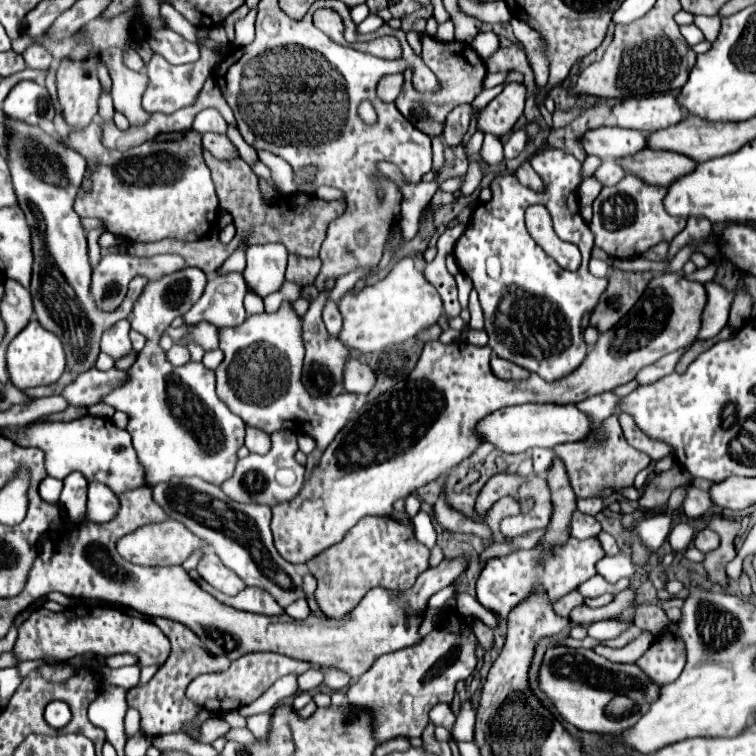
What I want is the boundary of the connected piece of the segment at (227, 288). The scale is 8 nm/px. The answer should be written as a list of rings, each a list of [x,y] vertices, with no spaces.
[[[228,272],[228,274],[218,274],[214,278],[208,280],[204,294],[200,296],[200,300],[188,310],[188,314],[184,316],[186,324],[198,324],[202,320],[214,324],[214,326],[240,326],[246,320],[246,312],[244,312],[244,294],[248,292],[248,286],[242,278],[240,272]]]

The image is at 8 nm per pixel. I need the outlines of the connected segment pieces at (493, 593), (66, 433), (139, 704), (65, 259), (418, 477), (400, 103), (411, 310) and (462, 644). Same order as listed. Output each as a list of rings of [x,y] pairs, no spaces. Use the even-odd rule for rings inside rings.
[[[570,538],[564,546],[558,546],[556,552],[546,558],[538,558],[538,552],[534,552],[534,550],[520,550],[520,552],[514,552],[508,556],[490,558],[476,582],[478,602],[484,604],[486,608],[494,610],[502,618],[508,618],[508,612],[530,594],[530,590],[536,582],[540,582],[546,588],[550,600],[556,600],[560,596],[576,590],[576,586],[580,586],[588,578],[592,578],[596,574],[594,564],[602,556],[604,556],[604,550],[596,538],[588,538],[588,540]]]
[[[84,416],[72,422],[44,422],[32,428],[18,428],[18,446],[36,446],[44,452],[46,472],[52,478],[64,480],[70,472],[82,472],[88,482],[102,482],[114,494],[146,486],[144,468],[136,460],[132,440],[126,430],[116,428],[114,422],[104,418]]]
[[[156,617],[153,620],[170,640],[170,656],[160,666],[160,670],[152,676],[152,680],[148,684],[130,688],[128,690],[128,696],[126,696],[128,706],[130,708],[136,708],[140,712],[140,718],[142,718],[140,720],[140,730],[142,730],[142,734],[146,734],[150,738],[160,736],[160,734],[181,731],[184,723],[185,725],[192,724],[196,720],[198,712],[200,712],[200,706],[196,706],[194,702],[190,702],[186,698],[186,694],[184,694],[186,692],[186,686],[200,672],[220,672],[220,670],[224,670],[226,664],[230,664],[230,660],[226,656],[214,656],[212,652],[208,652],[202,646],[200,638],[190,628],[186,628],[184,624],[162,617]],[[168,716],[170,716],[170,724],[166,724],[166,718]]]
[[[8,120],[8,134],[8,168],[12,184],[18,196],[18,206],[24,210],[32,228],[34,272],[30,292],[34,298],[34,312],[38,322],[60,338],[66,352],[68,372],[78,376],[96,364],[104,330],[118,320],[131,320],[133,306],[148,284],[148,278],[136,276],[132,279],[126,298],[114,312],[96,308],[90,294],[92,268],[88,262],[86,232],[80,226],[78,214],[72,210],[76,190],[86,172],[86,160],[78,152],[62,146],[60,138],[26,122]]]
[[[656,274],[648,284],[642,298],[634,304],[634,308],[608,332],[600,334],[596,346],[588,352],[586,360],[572,372],[570,376],[546,382],[540,376],[532,374],[528,380],[508,382],[500,380],[490,370],[490,354],[488,346],[478,348],[468,344],[466,340],[458,340],[462,344],[442,344],[428,342],[422,350],[422,356],[416,364],[416,372],[412,372],[404,382],[398,382],[394,388],[384,392],[372,402],[366,402],[360,412],[356,412],[342,432],[332,440],[332,444],[324,450],[320,464],[310,474],[308,482],[296,494],[296,498],[276,504],[272,508],[272,534],[274,544],[280,556],[290,564],[306,564],[332,544],[340,542],[344,534],[364,516],[392,516],[392,502],[410,496],[420,486],[436,480],[438,476],[450,472],[464,458],[468,458],[480,438],[474,434],[474,426],[486,414],[500,410],[512,404],[576,404],[590,396],[610,392],[620,384],[634,380],[638,370],[654,364],[662,356],[684,348],[696,340],[700,328],[700,316],[706,304],[706,290],[700,282],[690,282],[682,274]]]
[[[420,34],[422,42],[422,58],[430,70],[436,72],[436,78],[440,82],[438,92],[418,92],[413,86],[413,74],[404,74],[404,86],[400,96],[396,98],[396,108],[404,114],[406,120],[410,120],[416,128],[420,128],[428,136],[440,136],[444,132],[446,116],[456,108],[458,104],[472,102],[482,92],[482,82],[486,78],[486,64],[482,58],[472,50],[470,44],[464,42],[440,42],[428,34]]]
[[[406,256],[394,264],[390,274],[376,284],[364,286],[360,292],[346,292],[338,300],[338,310],[342,314],[342,330],[334,336],[348,348],[360,350],[364,354],[386,348],[388,344],[398,344],[414,338],[420,330],[438,322],[442,316],[442,300],[436,288],[424,278],[416,268],[414,258]]]
[[[466,616],[462,618],[462,634],[432,630],[420,644],[380,656],[380,660],[376,660],[376,664],[372,664],[372,668],[348,688],[348,702],[374,716],[372,728],[376,744],[398,736],[418,738],[428,724],[428,712],[432,706],[440,702],[450,704],[456,682],[472,676],[476,668],[474,648],[478,640],[472,634],[472,620]]]

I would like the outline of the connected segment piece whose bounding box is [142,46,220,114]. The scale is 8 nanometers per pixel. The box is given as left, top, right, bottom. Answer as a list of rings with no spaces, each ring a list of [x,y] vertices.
[[[202,46],[200,60],[192,62],[192,64],[186,64],[186,68],[182,66],[172,66],[168,64],[162,56],[154,54],[154,58],[148,62],[146,70],[148,70],[148,78],[150,78],[150,84],[144,92],[144,98],[142,98],[142,106],[146,112],[154,114],[154,112],[164,112],[164,114],[172,114],[180,108],[186,108],[186,106],[192,106],[206,82],[206,78],[214,72],[216,64],[220,62],[220,56],[214,54],[210,48]]]

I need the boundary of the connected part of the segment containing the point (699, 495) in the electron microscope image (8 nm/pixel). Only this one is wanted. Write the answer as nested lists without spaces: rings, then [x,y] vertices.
[[[690,486],[688,488],[688,496],[682,504],[682,510],[686,512],[686,518],[688,520],[698,520],[704,516],[704,512],[712,506],[712,500],[710,500],[710,494],[700,490],[700,488],[694,488]]]

